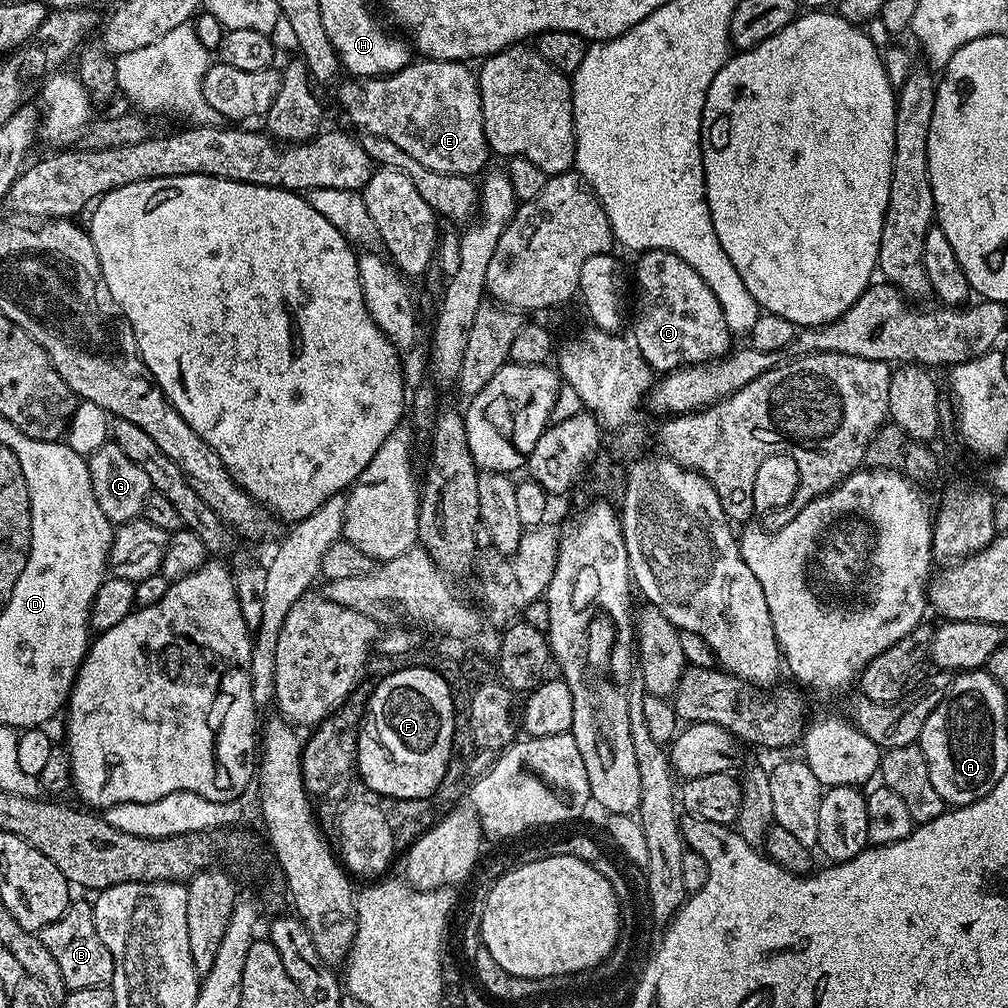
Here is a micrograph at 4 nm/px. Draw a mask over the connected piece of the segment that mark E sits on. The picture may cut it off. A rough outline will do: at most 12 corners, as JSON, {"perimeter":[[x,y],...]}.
{"perimeter":[[416,58],[340,104],[422,166],[489,167],[477,73]]}

